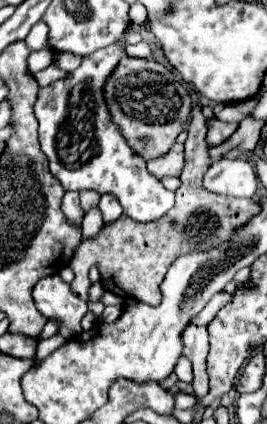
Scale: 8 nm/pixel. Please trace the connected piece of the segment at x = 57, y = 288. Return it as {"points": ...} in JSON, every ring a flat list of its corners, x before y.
{"points":[[57,274,47,276,37,282,33,288,33,298,37,310,49,320,59,322,59,332,65,340,77,336,81,332,81,318,87,312,87,302,79,300,67,282,63,282]]}

